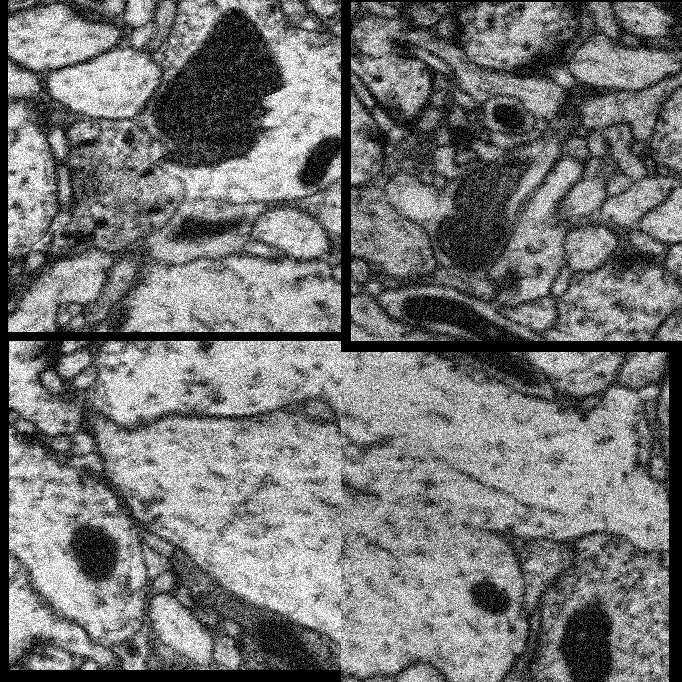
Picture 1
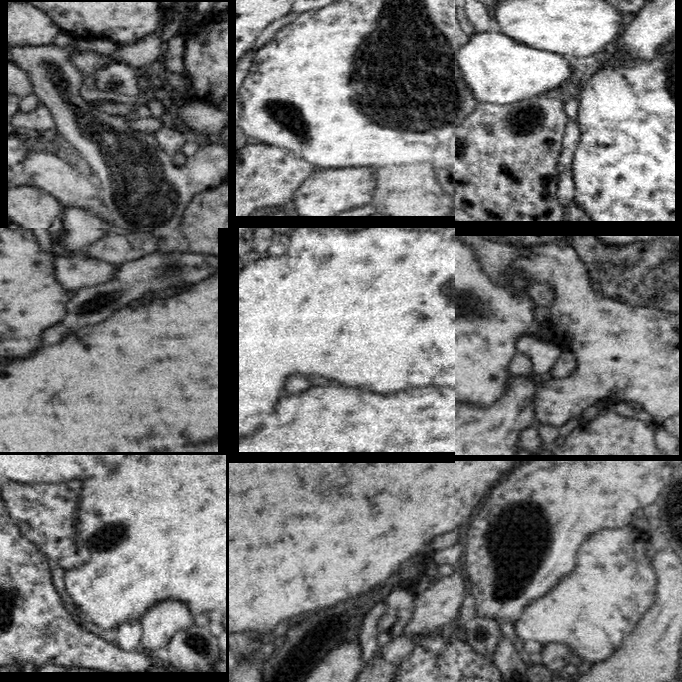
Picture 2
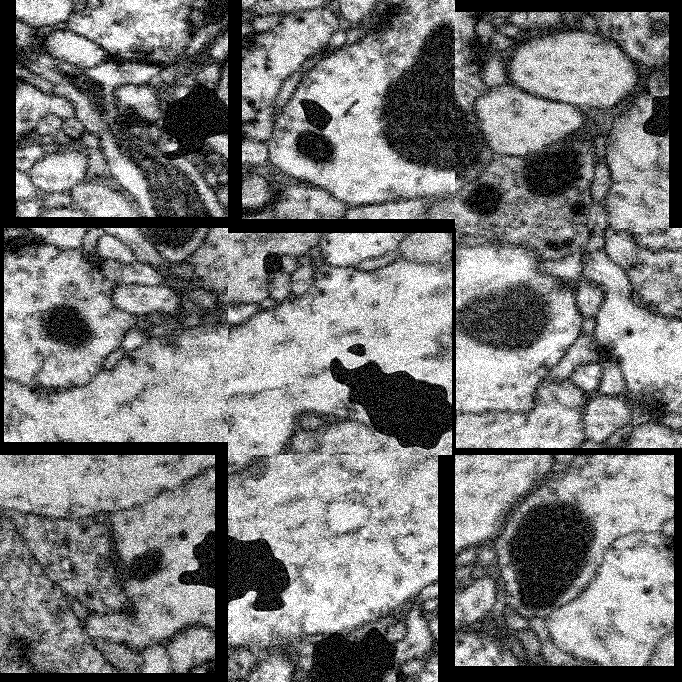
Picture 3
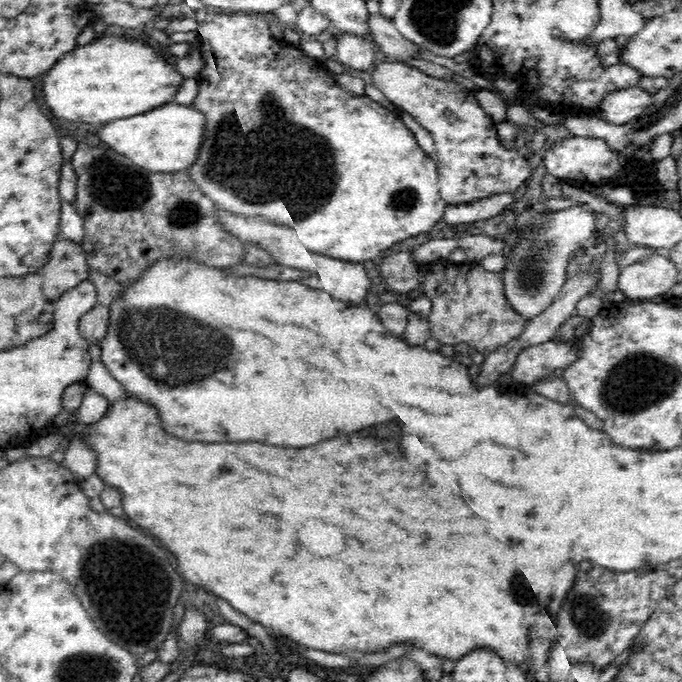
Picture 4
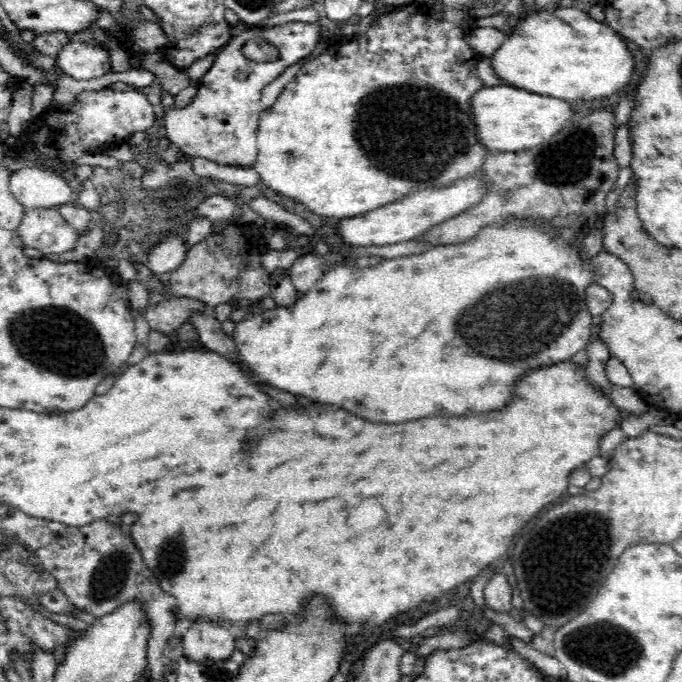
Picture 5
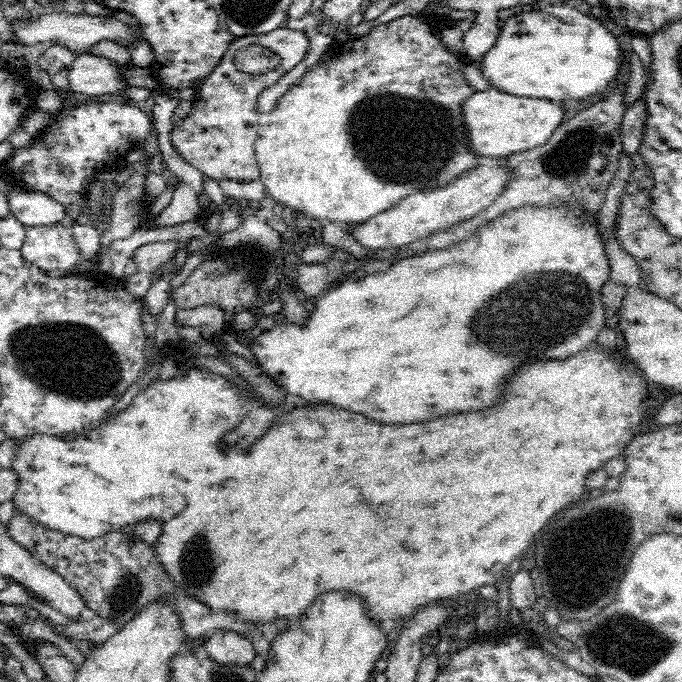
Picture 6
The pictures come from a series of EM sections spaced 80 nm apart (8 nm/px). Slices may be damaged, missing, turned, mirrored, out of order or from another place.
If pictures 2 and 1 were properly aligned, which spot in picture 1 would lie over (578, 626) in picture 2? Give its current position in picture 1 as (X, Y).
(33, 641)

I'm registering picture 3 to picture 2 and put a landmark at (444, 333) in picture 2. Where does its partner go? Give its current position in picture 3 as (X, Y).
(468, 360)

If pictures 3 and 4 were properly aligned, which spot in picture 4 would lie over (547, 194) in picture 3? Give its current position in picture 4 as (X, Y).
(125, 207)

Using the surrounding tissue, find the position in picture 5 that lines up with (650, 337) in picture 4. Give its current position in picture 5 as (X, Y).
(49, 294)

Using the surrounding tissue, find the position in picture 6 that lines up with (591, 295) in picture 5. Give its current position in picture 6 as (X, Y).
(599, 292)

